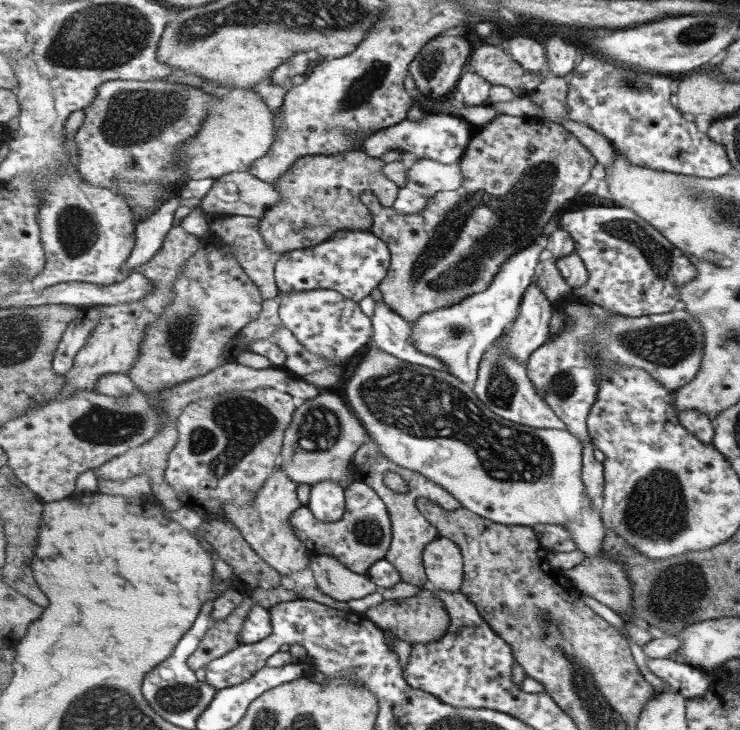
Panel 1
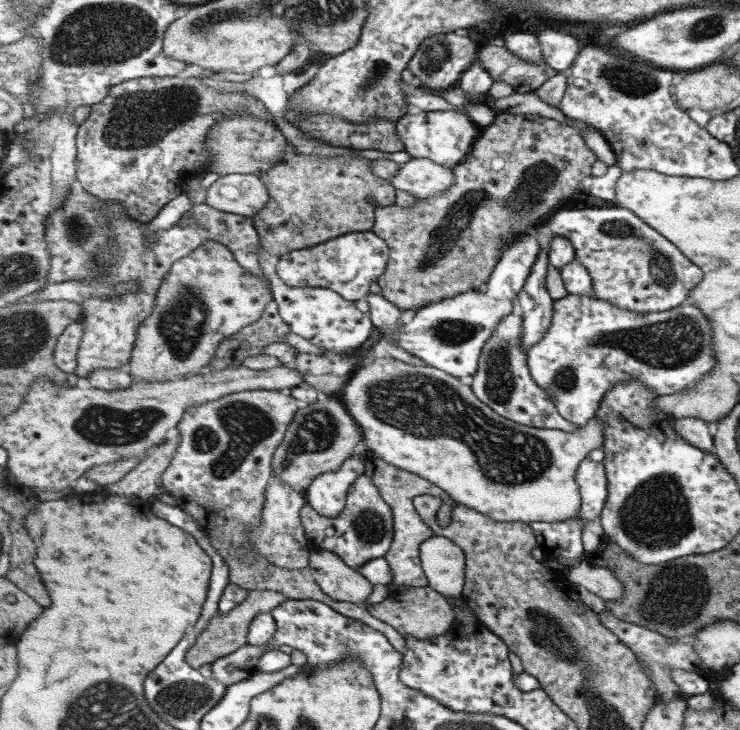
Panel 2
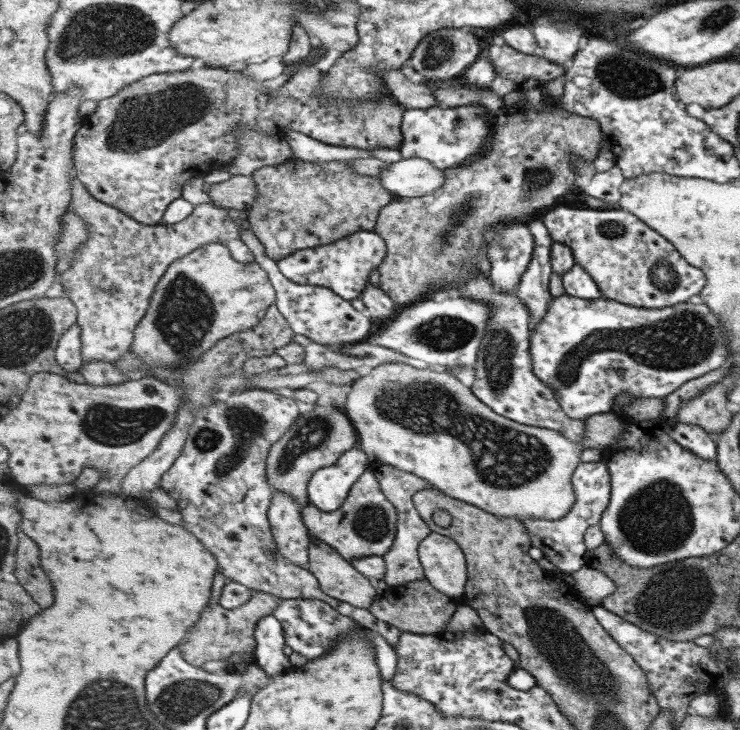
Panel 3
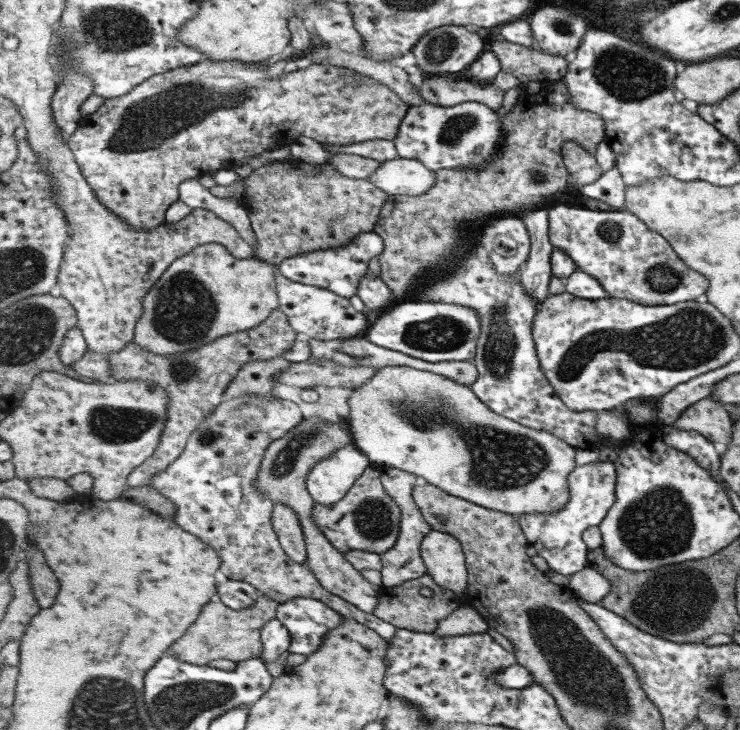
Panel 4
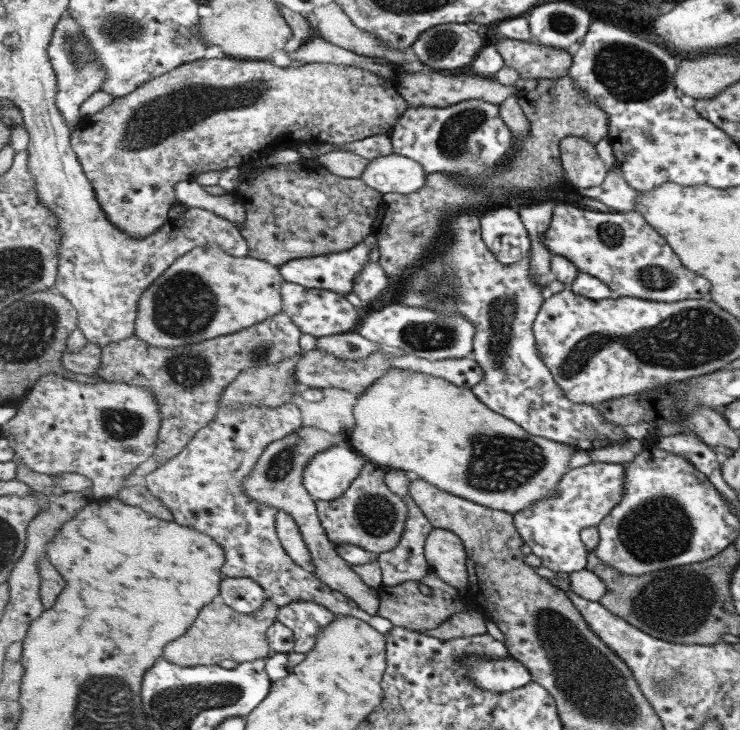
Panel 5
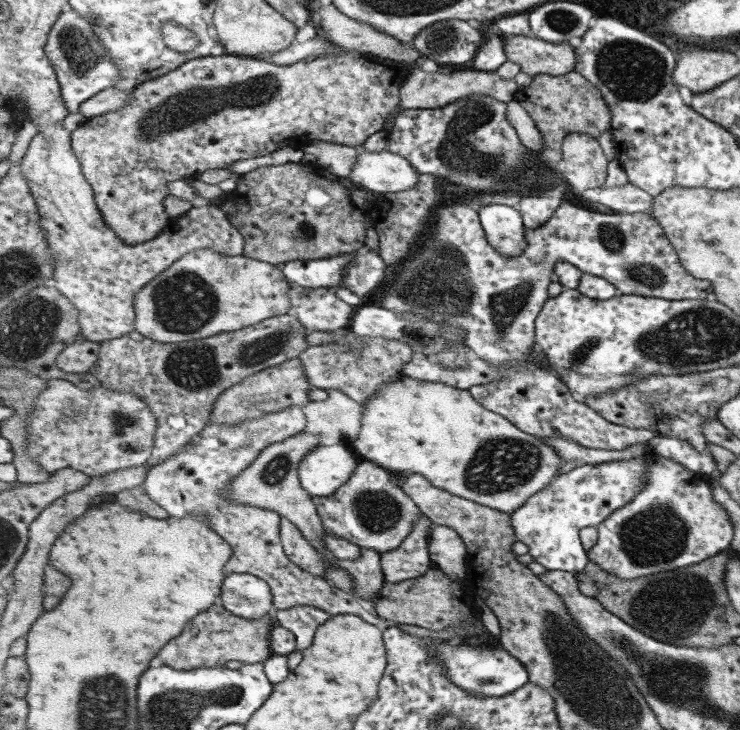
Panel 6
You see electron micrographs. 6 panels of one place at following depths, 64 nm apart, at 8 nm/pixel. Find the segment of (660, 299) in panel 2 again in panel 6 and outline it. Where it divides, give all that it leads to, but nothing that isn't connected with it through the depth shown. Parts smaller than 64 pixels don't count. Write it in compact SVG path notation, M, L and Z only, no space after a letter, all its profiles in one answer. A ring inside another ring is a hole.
M567 201L561 203L559 208L554 212L553 217L549 222L542 224L536 229L527 229L525 231L525 238L527 239L527 248L520 254L519 257L506 257L501 251L497 250L488 239L486 235L486 230L481 223L479 210L469 205L465 205L463 202L451 202L447 205L441 205L436 212L436 220L427 227L431 227L428 233L424 234L423 240L421 240L420 245L416 248L416 252L413 252L412 256L409 256L408 260L403 262L400 269L395 268L394 271L390 273L389 282L381 290L381 294L374 301L381 308L388 308L389 310L394 310L398 314L402 312L412 312L412 314L418 314L418 316L424 316L429 320L434 320L435 322L448 322L448 324L454 324L454 326L462 326L466 330L466 344L472 348L475 356L495 365L501 372L502 378L494 380L489 384L477 385L471 388L473 398L477 402L488 410L495 412L496 414L501 414L501 416L507 418L515 426L519 427L526 434L531 434L535 437L549 437L549 438L567 438L567 440L573 440L573 442L579 442L581 446L591 449L601 449L601 450L613 450L613 451L623 451L627 447L635 444L646 445L655 438L655 434L652 431L645 429L631 429L625 426L617 425L616 423L608 422L607 419L601 417L597 411L592 407L589 407L582 403L575 395L573 395L572 390L563 383L561 379L553 376L549 372L549 367L543 364L536 364L530 360L533 350L535 350L536 344L536 320L540 316L541 309L544 308L545 303L549 298L549 284L551 281L556 279L555 267L558 262L570 262L580 268L584 273L594 274L595 276L607 279L612 285L617 287L617 296L621 295L637 295L640 297L655 297L660 299L665 299L668 301L684 301L684 300L703 300L707 294L711 294L712 286L709 281L701 280L691 276L688 271L686 271L681 264L679 255L676 253L675 248L672 243L669 242L667 235L664 230L661 229L660 224L654 221L653 217L643 212L637 212L635 214L623 214L623 213L601 213L598 211L591 211L584 209L583 207L577 207Z

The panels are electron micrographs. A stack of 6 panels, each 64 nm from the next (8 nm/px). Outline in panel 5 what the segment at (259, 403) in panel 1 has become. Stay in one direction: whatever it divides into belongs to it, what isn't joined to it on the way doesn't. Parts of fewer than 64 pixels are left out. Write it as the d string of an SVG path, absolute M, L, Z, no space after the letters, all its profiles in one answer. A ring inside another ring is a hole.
M287 403L277 408L272 407L239 407L218 411L215 421L199 430L183 452L171 461L161 465L157 471L149 474L144 480L145 486L174 514L175 521L185 526L195 527L198 531L208 534L225 548L227 561L222 572L227 577L249 577L261 584L270 600L277 606L289 606L298 600L316 602L338 616L357 617L380 630L385 636L395 627L394 624L378 614L373 616L359 606L357 601L349 598L341 591L336 592L323 582L315 572L299 566L284 550L279 531L277 530L278 509L269 504L261 504L244 492L245 482L252 476L261 455L273 442L297 433L304 426L303 412L294 403Z

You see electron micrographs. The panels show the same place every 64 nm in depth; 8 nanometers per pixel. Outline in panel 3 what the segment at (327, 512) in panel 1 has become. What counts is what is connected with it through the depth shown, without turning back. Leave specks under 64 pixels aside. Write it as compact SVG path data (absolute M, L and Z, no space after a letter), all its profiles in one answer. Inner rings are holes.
M356 446L343 454L335 465L321 468L309 482L308 495L312 504L325 512L340 509L369 464L368 454Z

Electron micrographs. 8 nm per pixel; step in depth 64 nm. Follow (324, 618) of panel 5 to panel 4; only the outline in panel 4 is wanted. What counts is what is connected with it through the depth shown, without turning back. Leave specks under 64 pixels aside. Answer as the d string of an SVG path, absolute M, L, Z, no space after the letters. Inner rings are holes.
M299 597L291 599L279 605L277 611L277 619L291 631L292 643L290 653L304 654L309 656L313 651L316 651L323 642L324 636L339 626L346 618L333 610L328 604L315 599Z

